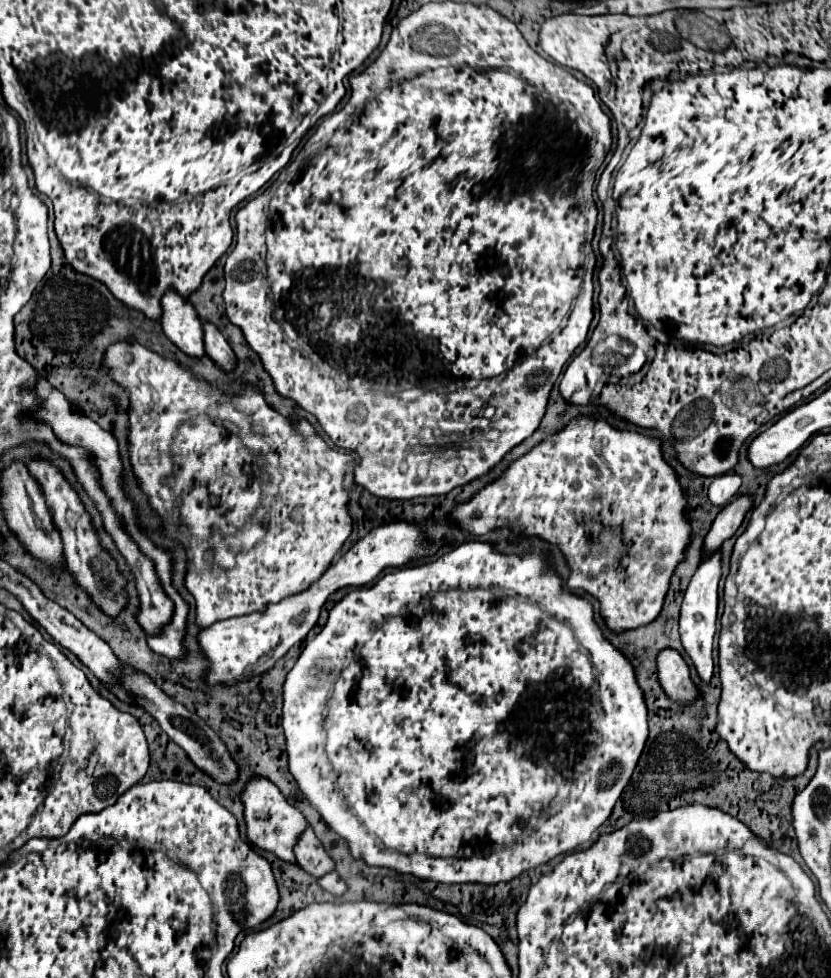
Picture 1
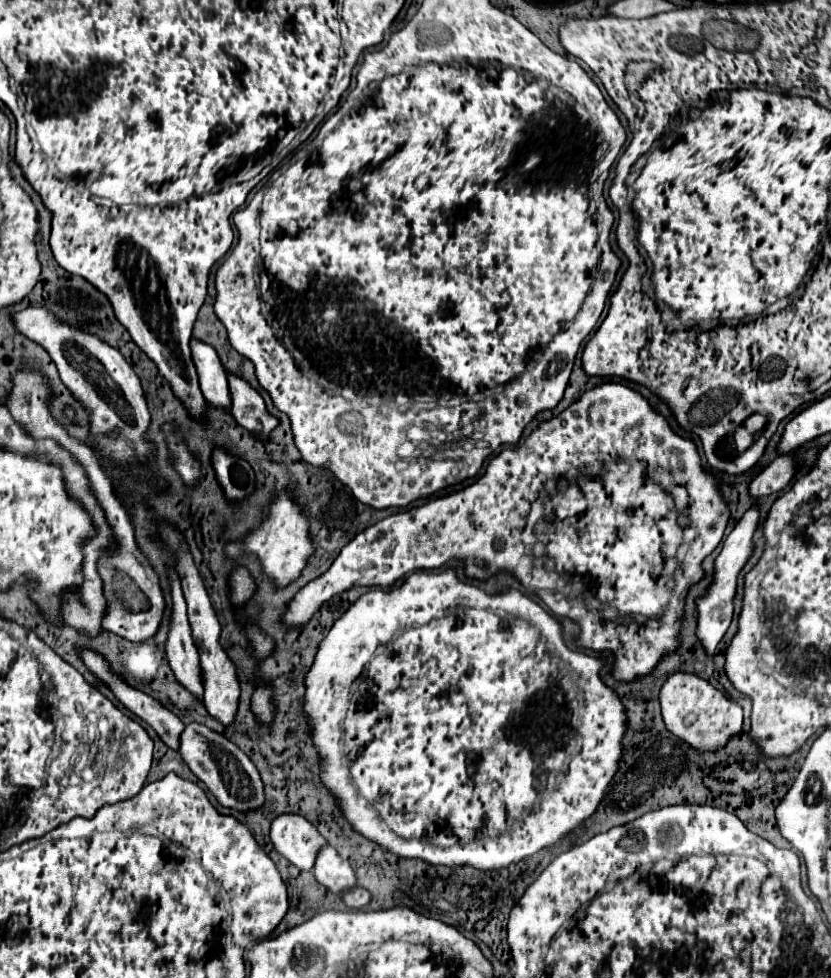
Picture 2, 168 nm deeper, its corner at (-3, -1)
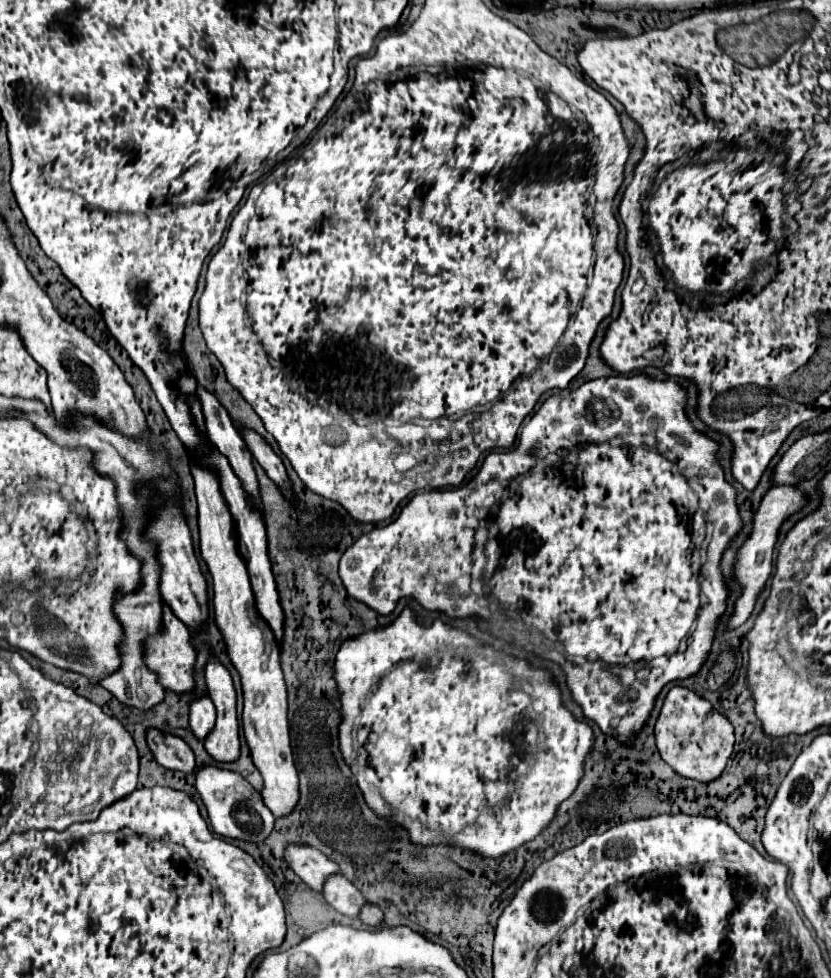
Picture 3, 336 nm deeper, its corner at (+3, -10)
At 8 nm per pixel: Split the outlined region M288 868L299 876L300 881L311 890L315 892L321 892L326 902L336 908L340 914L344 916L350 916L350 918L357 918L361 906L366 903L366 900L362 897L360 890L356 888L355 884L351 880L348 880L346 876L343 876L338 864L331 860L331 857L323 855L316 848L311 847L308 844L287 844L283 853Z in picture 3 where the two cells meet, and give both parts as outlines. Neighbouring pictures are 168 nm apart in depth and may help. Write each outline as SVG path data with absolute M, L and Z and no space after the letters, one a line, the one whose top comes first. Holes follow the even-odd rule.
M287 844L283 857L288 868L315 892L322 891L328 876L341 873L338 864L331 857L323 855L323 852L308 844Z
M343 873L328 876L321 893L332 908L350 918L357 918L361 906L366 903L360 890Z

